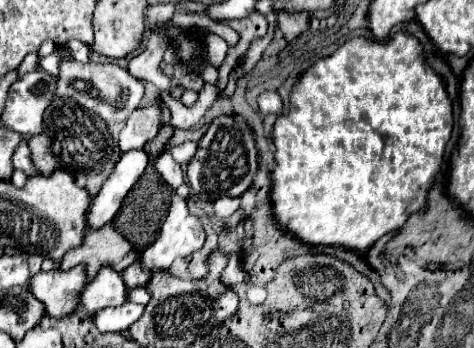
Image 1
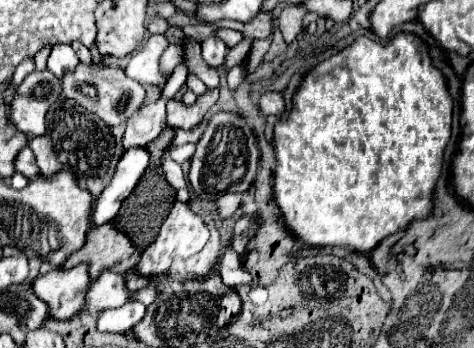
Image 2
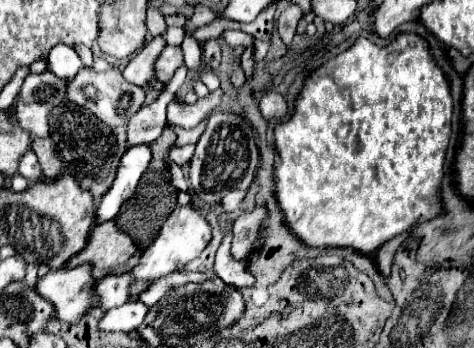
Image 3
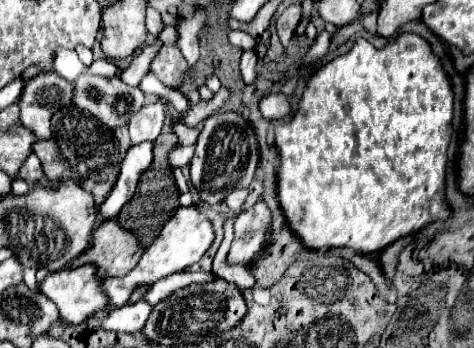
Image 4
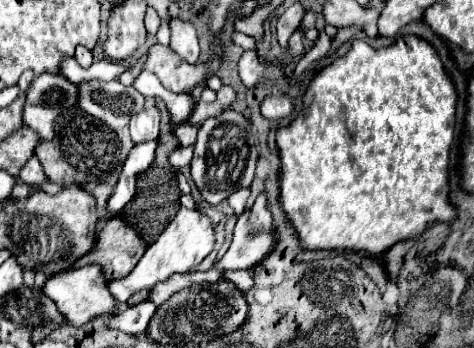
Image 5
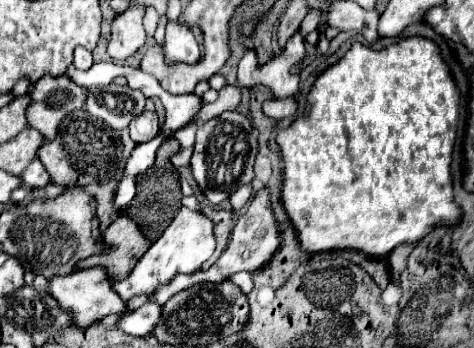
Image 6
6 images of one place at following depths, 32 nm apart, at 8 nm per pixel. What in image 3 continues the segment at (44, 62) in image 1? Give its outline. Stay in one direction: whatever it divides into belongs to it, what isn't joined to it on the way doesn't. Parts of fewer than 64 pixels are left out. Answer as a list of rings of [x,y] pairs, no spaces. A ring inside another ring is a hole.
[[[54,46],[48,56],[48,70],[54,72],[58,78],[66,80],[76,76],[82,68],[82,60],[76,54],[70,54],[68,46]]]

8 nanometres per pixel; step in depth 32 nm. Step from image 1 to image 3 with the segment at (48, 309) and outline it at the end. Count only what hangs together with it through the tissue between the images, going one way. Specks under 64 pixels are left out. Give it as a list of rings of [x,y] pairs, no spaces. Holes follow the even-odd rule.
[[[80,264],[72,270],[50,270],[44,278],[38,278],[36,282],[36,292],[52,302],[54,316],[64,322],[76,322],[92,308],[92,288],[94,280],[90,274],[90,264]]]

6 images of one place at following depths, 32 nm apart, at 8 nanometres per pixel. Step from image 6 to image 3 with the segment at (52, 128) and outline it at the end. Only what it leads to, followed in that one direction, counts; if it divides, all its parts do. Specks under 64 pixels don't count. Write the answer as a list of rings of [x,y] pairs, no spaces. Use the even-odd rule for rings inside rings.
[[[50,70],[42,74],[28,74],[14,102],[14,118],[18,126],[24,128],[32,138],[44,138],[48,136],[48,112],[64,100],[64,80],[56,78]]]

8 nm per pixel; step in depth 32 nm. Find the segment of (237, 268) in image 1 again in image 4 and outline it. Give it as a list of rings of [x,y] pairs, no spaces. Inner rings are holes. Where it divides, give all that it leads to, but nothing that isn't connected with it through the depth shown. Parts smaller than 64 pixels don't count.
[[[234,218],[226,220],[226,224],[224,224],[224,232],[226,232],[226,234],[224,234],[224,240],[222,240],[218,252],[216,252],[212,272],[214,272],[216,276],[224,278],[226,282],[236,284],[240,290],[244,290],[244,288],[252,288],[252,286],[254,286],[254,276],[250,274],[248,266],[228,264],[228,262],[226,262],[226,254],[228,254],[228,250],[230,250],[230,242],[232,242],[232,236],[234,236],[232,224],[234,224]]]

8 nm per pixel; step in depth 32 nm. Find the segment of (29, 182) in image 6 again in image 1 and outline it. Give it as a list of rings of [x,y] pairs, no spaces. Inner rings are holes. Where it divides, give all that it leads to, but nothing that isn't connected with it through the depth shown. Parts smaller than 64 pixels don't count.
[[[22,140],[12,156],[12,164],[16,170],[24,170],[28,176],[36,174],[36,168],[32,164],[32,160],[28,160],[28,146],[26,146],[26,140]]]

